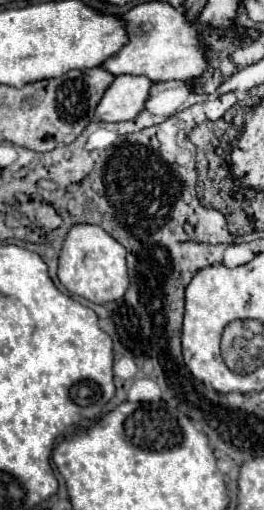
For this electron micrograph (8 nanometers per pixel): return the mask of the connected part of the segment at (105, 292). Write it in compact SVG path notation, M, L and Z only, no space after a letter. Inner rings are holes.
M74 225L68 231L60 251L58 277L70 293L84 297L92 303L102 305L116 301L124 297L126 289L130 287L126 269L126 249L98 225Z

